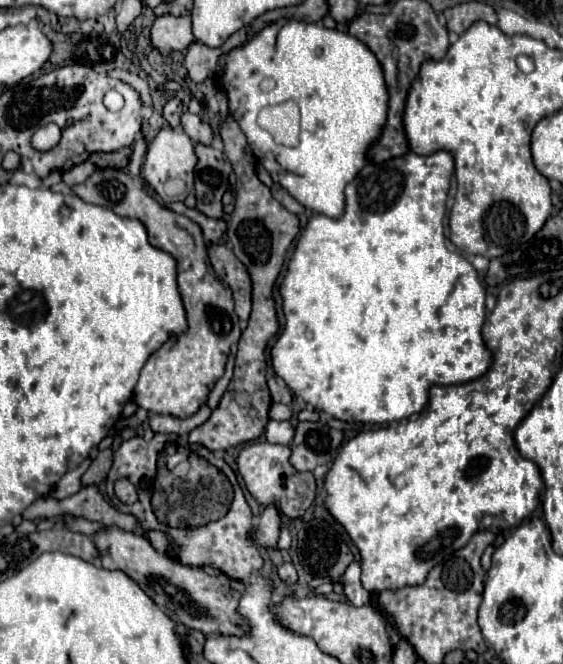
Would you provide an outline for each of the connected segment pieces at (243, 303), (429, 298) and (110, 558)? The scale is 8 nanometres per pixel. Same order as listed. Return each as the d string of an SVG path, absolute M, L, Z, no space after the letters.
M209 246L209 260L217 276L229 284L235 300L235 314L241 324L247 322L251 312L251 278L247 268L237 260L237 256L227 246Z
M407 152L405 156L391 158L387 162L375 164L367 162L361 172L353 178L353 182L345 188L345 212L341 218L329 218L325 214L315 214L307 220L295 252L289 258L287 274L279 286L283 298L283 314L285 326L271 348L271 364L273 370L283 382L293 390L293 394L301 396L313 408L345 422L383 424L383 422L399 422L417 414L427 404L427 394L433 384L449 386L449 384L463 384L475 380L487 372L491 364L491 352L483 344L481 326L485 322L486 290L477 276L477 270L457 252L449 252L445 246L443 236L443 216L445 216L445 202L449 192L449 182L453 176L453 156L449 152L435 152L429 156L419 156Z
M109 526L93 536L95 546L99 548L101 566L107 570L121 570L131 580L135 580L151 600L177 616L187 628L199 630L203 634L219 632L219 634L235 634L241 636L247 632L247 622L237 612L237 602L241 592L245 590L243 582L231 580L225 574L209 576L203 568L183 566L177 560L159 554L145 536L135 532L125 532L121 528Z

